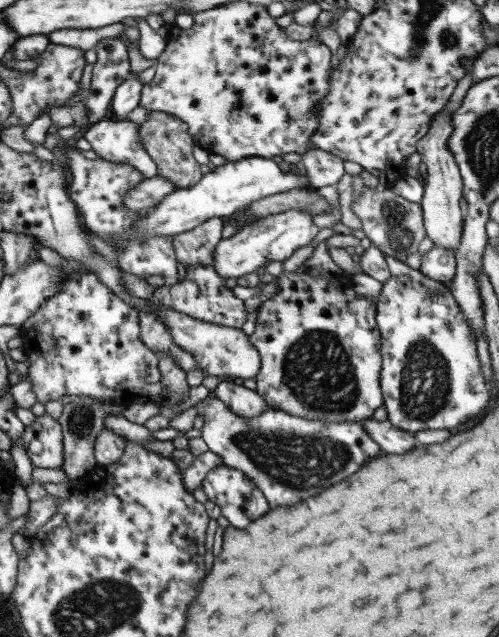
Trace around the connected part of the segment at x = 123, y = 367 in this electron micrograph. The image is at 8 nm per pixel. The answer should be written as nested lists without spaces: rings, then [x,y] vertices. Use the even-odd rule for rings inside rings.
[[[72,273],[62,289],[20,326],[30,348],[29,377],[36,400],[42,404],[62,396],[92,396],[129,407],[165,402],[159,358],[140,338],[138,311],[106,288],[98,276]]]

